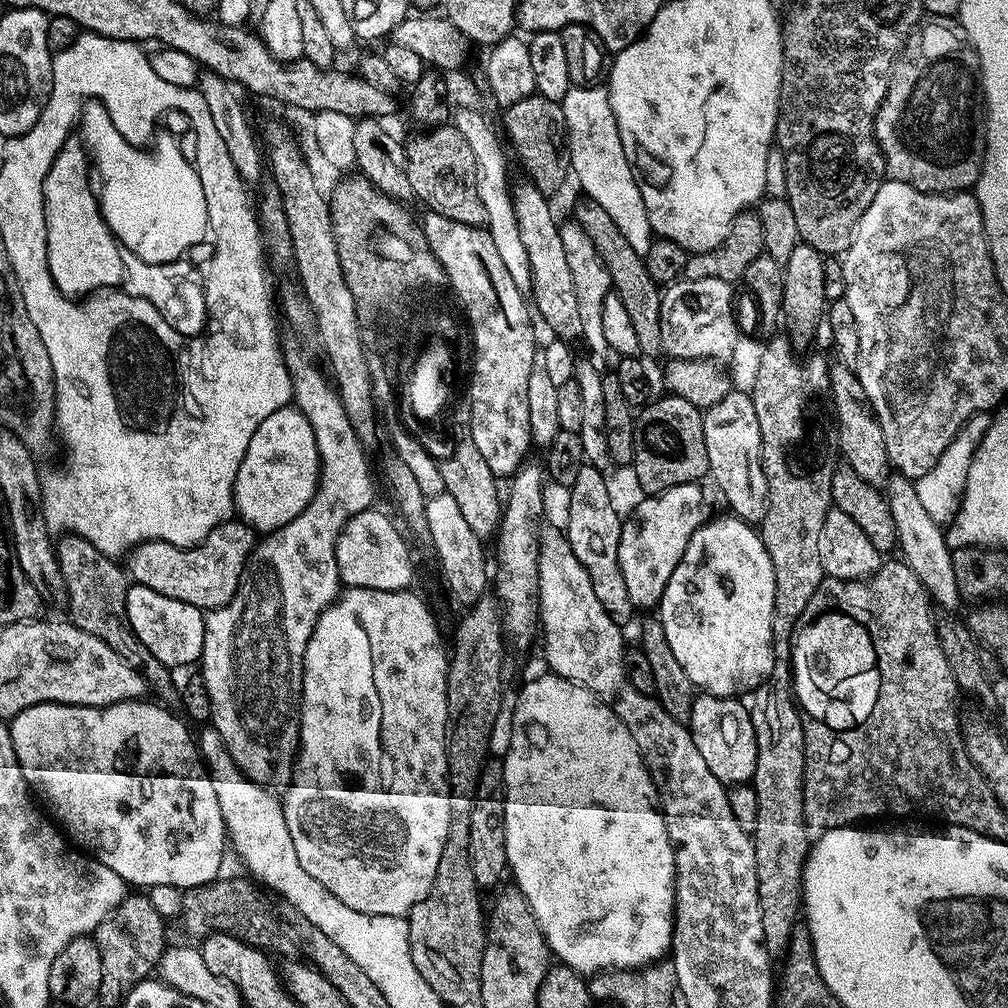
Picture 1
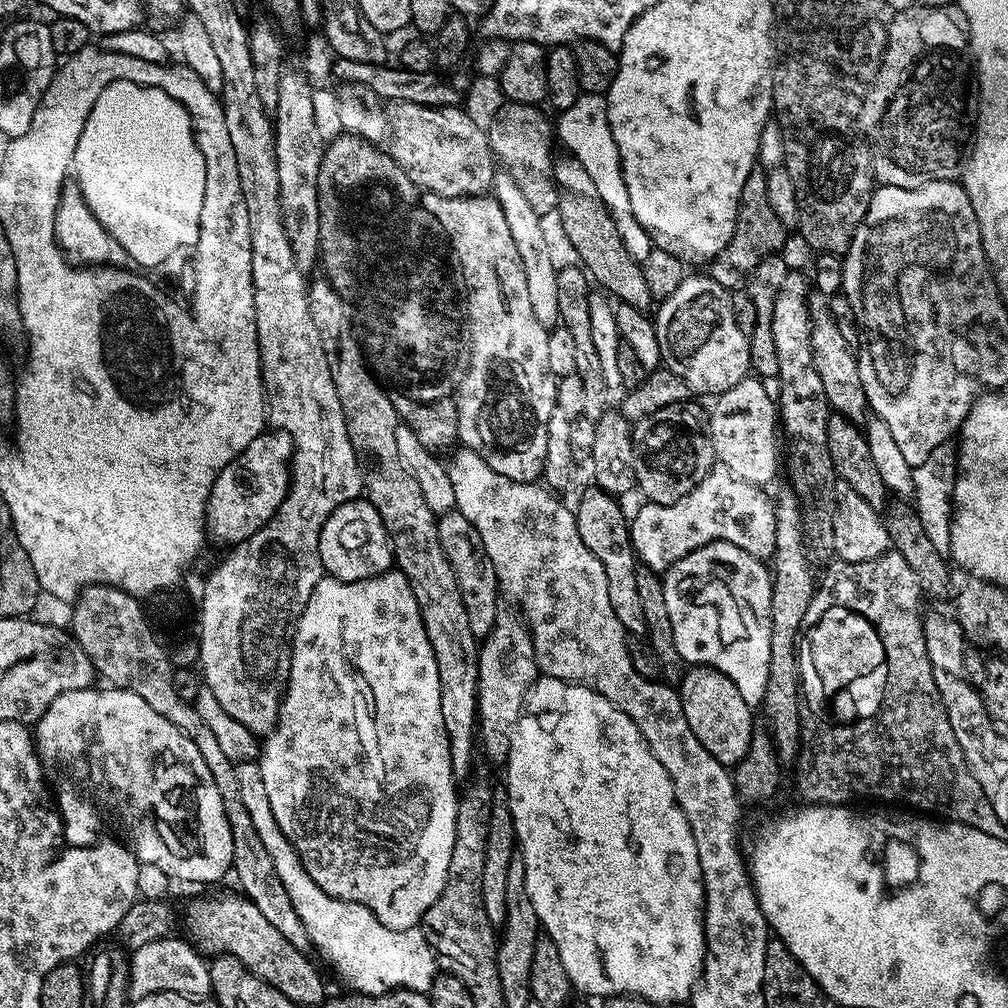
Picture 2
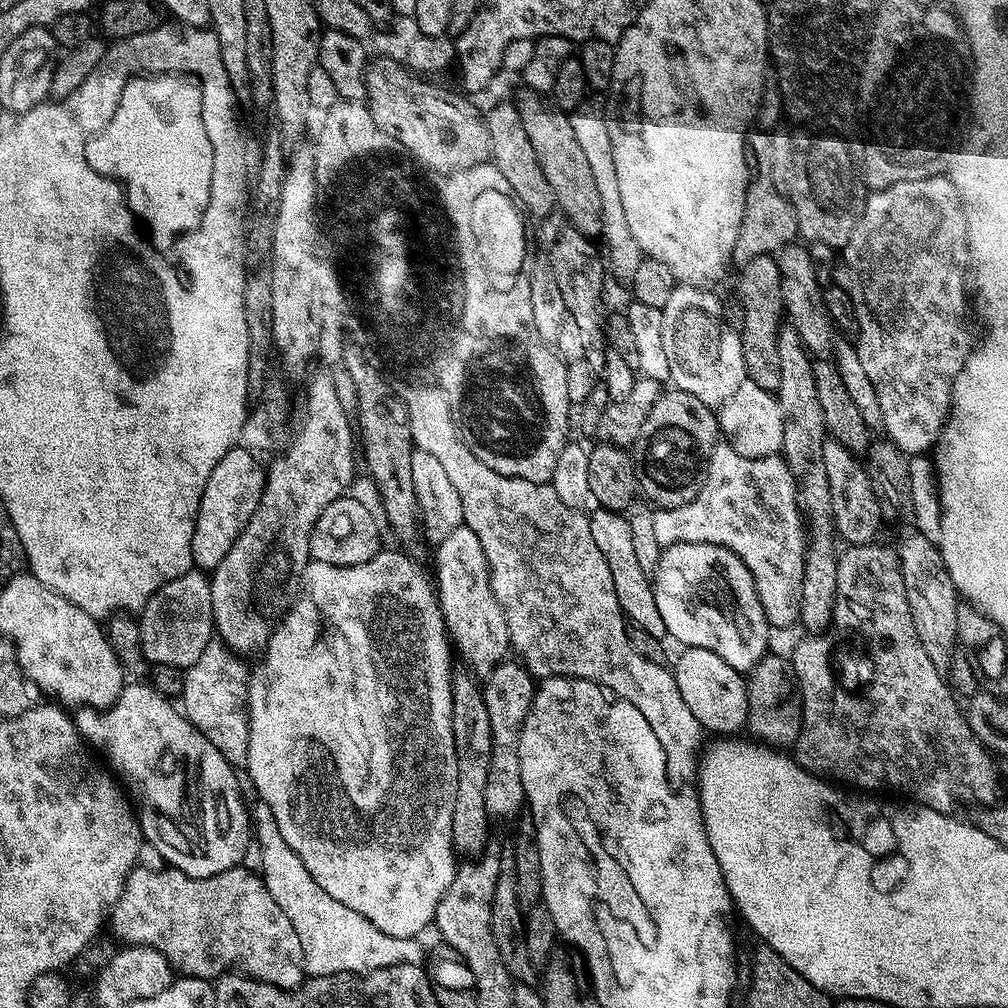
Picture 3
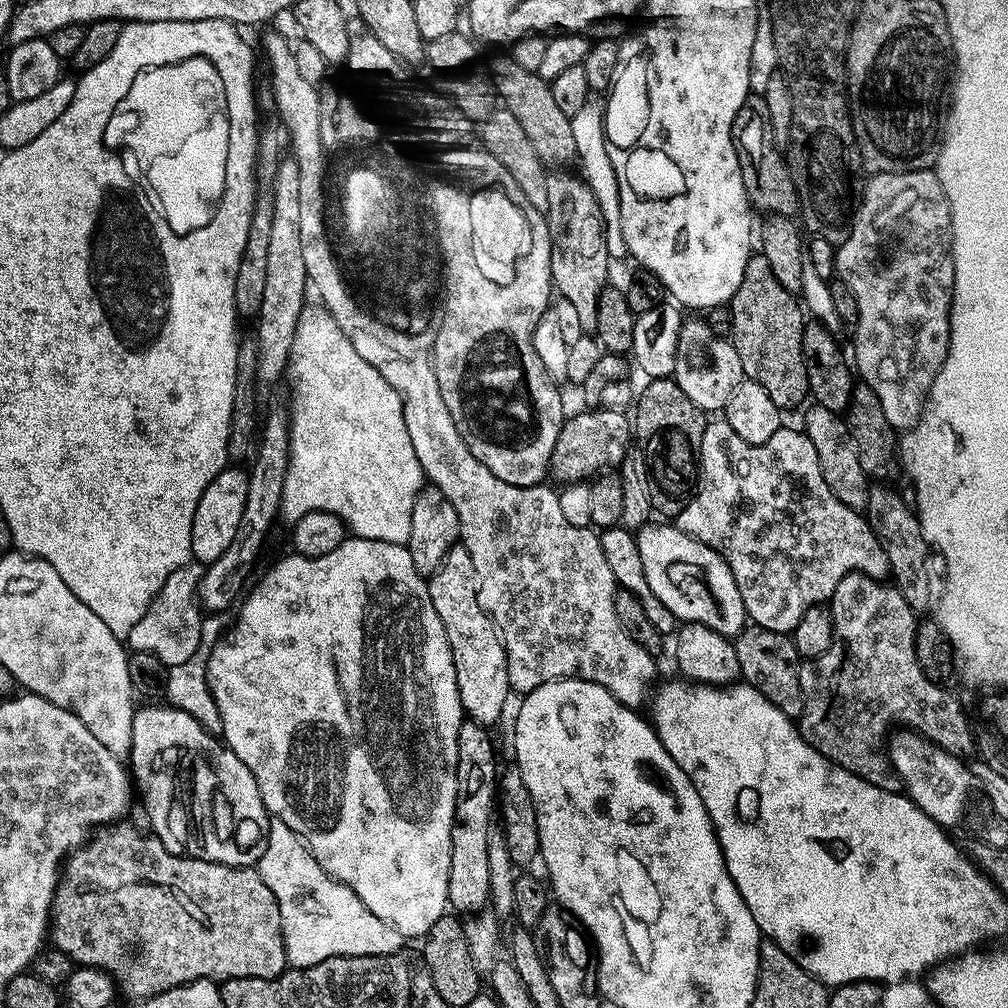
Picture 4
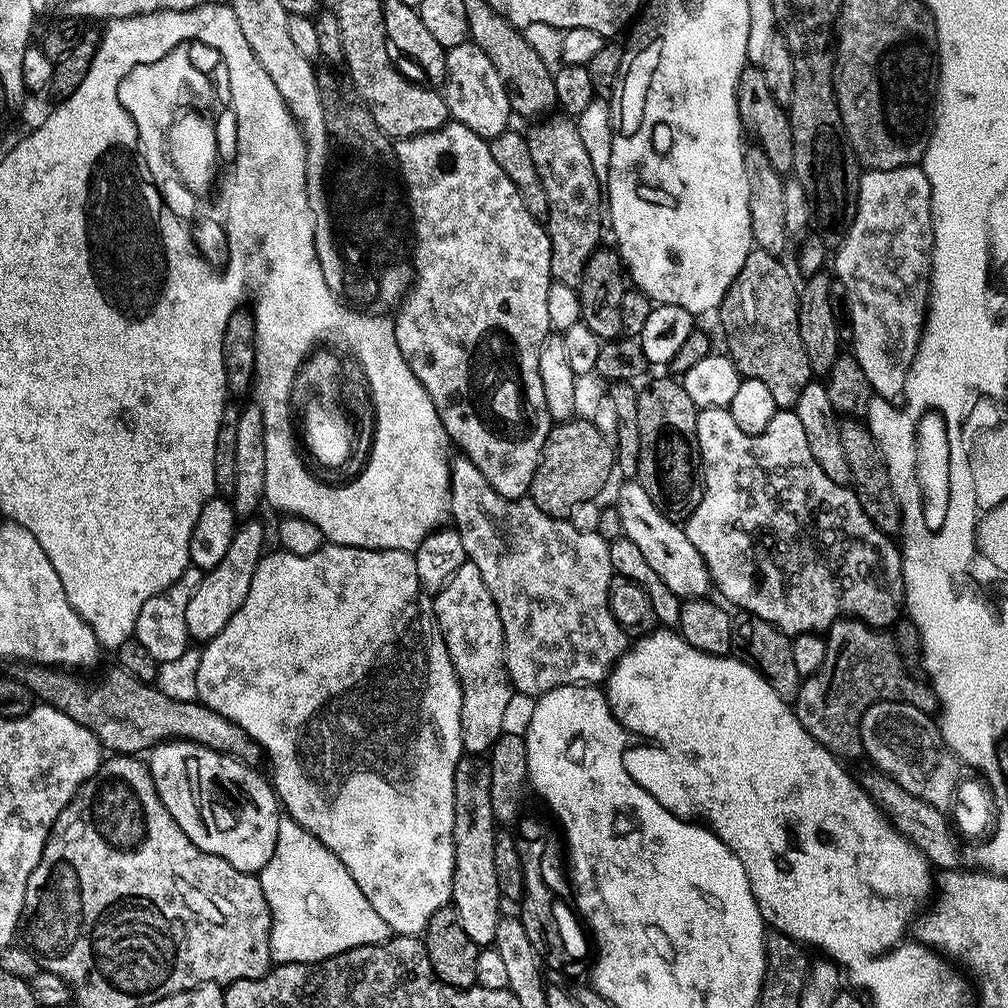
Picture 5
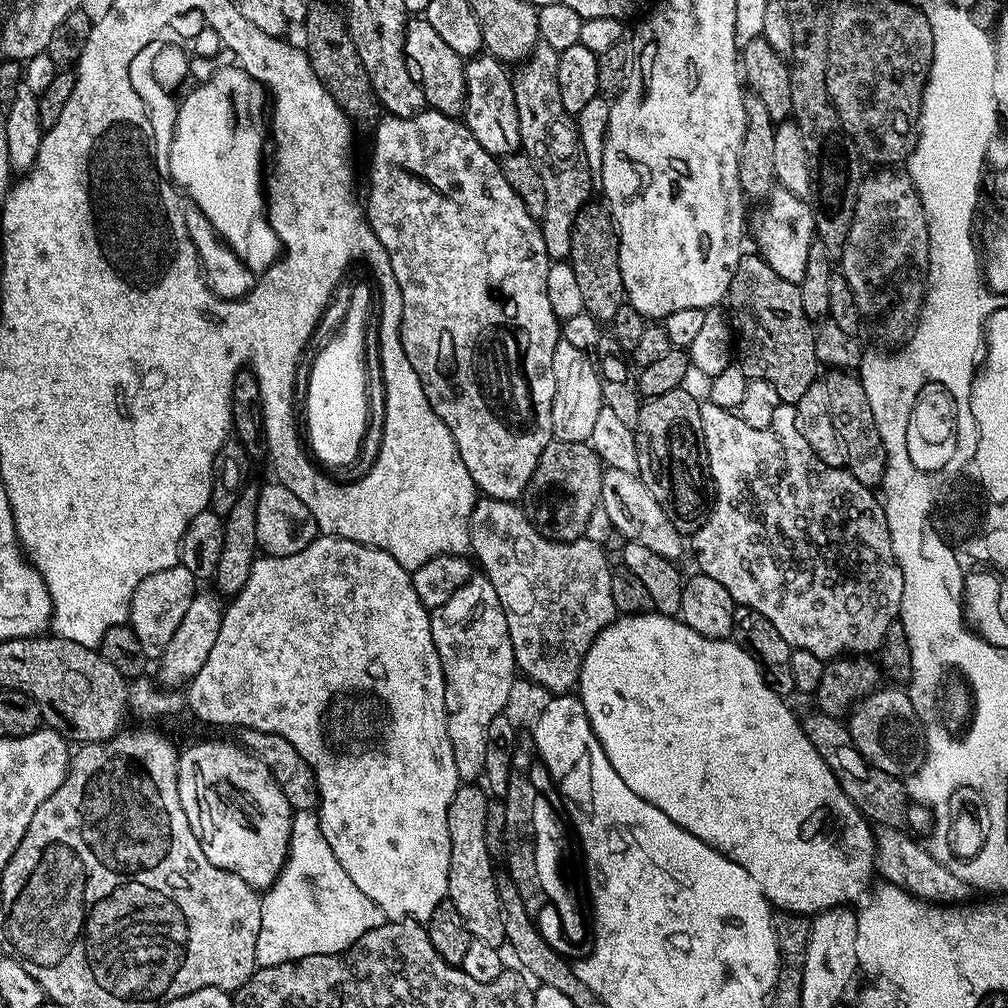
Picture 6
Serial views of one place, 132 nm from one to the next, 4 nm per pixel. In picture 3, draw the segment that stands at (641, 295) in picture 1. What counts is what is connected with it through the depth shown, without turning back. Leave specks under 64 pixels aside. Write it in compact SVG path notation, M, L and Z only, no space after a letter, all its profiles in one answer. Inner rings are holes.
M520 90L514 97L514 103L522 118L522 126L526 129L526 138L530 138L530 146L534 146L538 166L542 166L542 174L546 174L550 190L554 190L557 209L561 213L564 211L567 223L582 235L589 238L599 237L602 226L602 197L598 194L598 185L594 182L594 174L586 163L578 138L574 138L574 126L569 113L560 111L539 92Z

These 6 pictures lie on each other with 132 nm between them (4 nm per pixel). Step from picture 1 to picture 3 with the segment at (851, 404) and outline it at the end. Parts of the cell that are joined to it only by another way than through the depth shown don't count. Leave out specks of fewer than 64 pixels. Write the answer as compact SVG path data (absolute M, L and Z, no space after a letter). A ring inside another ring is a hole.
M793 242L787 248L780 249L776 265L780 271L782 302L787 323L798 334L798 338L802 338L804 347L813 357L827 357L834 348L834 325L826 310L824 288L818 282L809 249L803 243Z

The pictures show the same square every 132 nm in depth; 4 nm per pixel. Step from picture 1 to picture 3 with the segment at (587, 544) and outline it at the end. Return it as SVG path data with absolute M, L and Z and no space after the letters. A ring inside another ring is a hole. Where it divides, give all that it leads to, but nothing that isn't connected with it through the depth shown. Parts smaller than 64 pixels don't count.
M597 507L588 516L588 521L590 535L593 536L598 550L602 550L602 558L606 558L606 566L610 566L610 575L614 577L614 594L618 594L618 602L624 612L625 621L631 627L646 630L646 634L663 641L668 636L666 622L662 622L662 614L658 614L658 602L649 573L644 572L636 560L627 515L623 511L612 512L610 509Z

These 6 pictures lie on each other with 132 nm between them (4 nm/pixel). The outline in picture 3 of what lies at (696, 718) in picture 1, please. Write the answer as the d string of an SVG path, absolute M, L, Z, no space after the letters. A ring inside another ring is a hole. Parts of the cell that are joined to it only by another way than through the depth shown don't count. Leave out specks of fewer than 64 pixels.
M685 647L676 660L674 675L678 691L690 709L690 714L698 718L705 733L716 732L717 737L728 738L745 727L748 722L748 685L745 677L730 662L718 658L714 650Z

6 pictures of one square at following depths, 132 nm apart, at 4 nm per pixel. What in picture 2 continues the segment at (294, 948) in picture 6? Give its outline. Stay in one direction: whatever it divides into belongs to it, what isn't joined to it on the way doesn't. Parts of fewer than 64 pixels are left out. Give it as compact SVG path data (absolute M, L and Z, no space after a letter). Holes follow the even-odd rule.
M243 762L236 764L238 774L238 786L242 786L242 802L246 802L246 810L250 813L250 818L258 829L258 838L266 846L270 859L274 862L274 870L278 870L278 878L282 878L282 886L286 886L286 894L290 894L290 902L294 902L294 910L298 910L298 916L308 927L308 933L312 939L312 948L320 951L326 959L332 963L332 968L349 984L353 993L362 996L380 996L383 992L395 992L397 988L408 988L412 992L431 993L432 983L438 975L438 957L428 944L428 939L424 937L423 927L408 928L404 932L395 932L382 922L378 922L376 915L369 908L361 904L347 904L345 900L334 898L326 894L306 874L294 846L284 837L278 822L274 822L274 810L270 810L270 794L266 794L266 782L262 782L262 770L259 763Z

